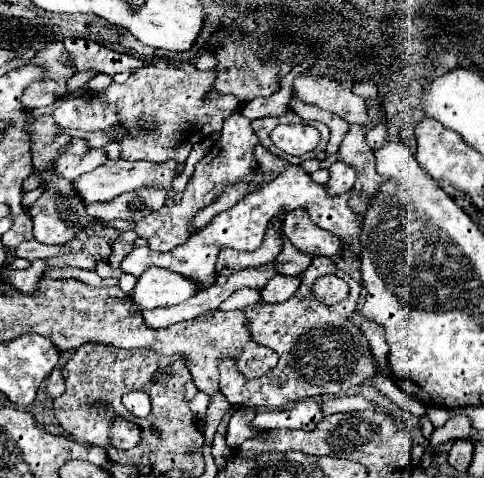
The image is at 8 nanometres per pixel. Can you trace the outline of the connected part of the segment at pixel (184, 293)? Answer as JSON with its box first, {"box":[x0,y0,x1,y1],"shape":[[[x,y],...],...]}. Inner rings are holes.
{"box":[130,268,198,312],"shape":[[[148,268],[136,282],[130,292],[132,308],[130,312],[142,312],[160,306],[174,306],[188,300],[198,292],[198,286],[192,280],[164,268]]]}

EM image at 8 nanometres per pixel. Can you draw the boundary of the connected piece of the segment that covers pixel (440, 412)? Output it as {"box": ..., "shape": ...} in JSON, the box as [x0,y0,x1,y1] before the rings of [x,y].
{"box":[426,408,450,428],"shape":[[[428,408],[426,414],[428,414],[428,418],[432,420],[434,428],[442,428],[442,426],[446,424],[446,420],[450,418],[450,414],[448,414],[446,408]]]}

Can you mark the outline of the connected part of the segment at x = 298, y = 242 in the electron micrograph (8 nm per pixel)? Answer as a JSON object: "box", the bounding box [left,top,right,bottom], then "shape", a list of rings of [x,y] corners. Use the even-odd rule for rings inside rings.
{"box":[284,208,342,256],"shape":[[[306,208],[286,214],[284,234],[300,252],[312,256],[334,256],[342,246],[338,236],[314,226],[310,216],[306,216]]]}

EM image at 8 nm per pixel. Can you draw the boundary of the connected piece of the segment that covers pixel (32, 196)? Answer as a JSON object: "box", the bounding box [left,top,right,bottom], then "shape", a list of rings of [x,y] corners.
{"box":[22,182,46,212],"shape":[[[44,182],[40,184],[40,188],[36,188],[36,190],[32,190],[32,192],[26,192],[24,196],[22,196],[22,208],[24,208],[24,212],[42,196],[46,192],[46,186],[44,186]]]}

